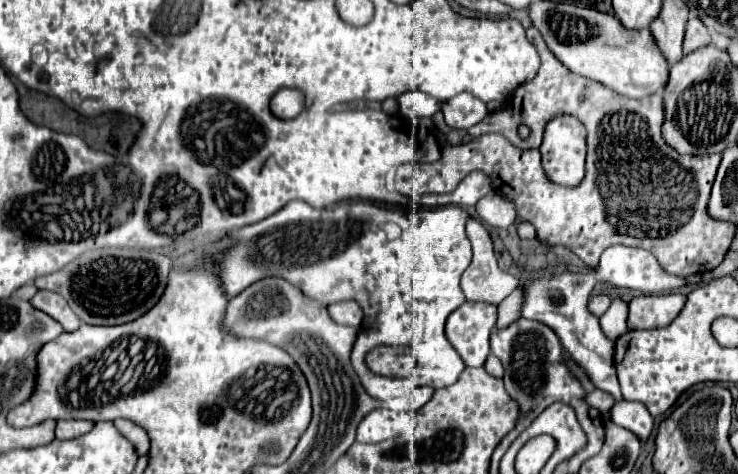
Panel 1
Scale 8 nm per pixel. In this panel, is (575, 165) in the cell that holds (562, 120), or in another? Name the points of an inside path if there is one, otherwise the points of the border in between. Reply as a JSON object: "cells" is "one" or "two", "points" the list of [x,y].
{"cells":"one","points":[[557,143]]}

